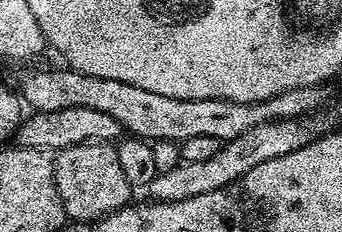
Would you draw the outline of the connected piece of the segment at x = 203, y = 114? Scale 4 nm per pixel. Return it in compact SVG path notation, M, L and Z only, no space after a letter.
M68 68L61 70L37 70L21 78L20 97L26 107L34 111L58 112L65 108L93 108L117 120L132 137L146 140L169 140L175 143L191 140L191 136L215 136L222 143L235 136L243 136L253 126L264 122L276 122L278 118L308 116L318 109L321 90L304 86L288 90L266 102L228 102L227 100L175 100L175 96L159 96L159 92L147 92L147 88L135 88L135 84L123 84L123 80L105 80L103 76L87 76Z

